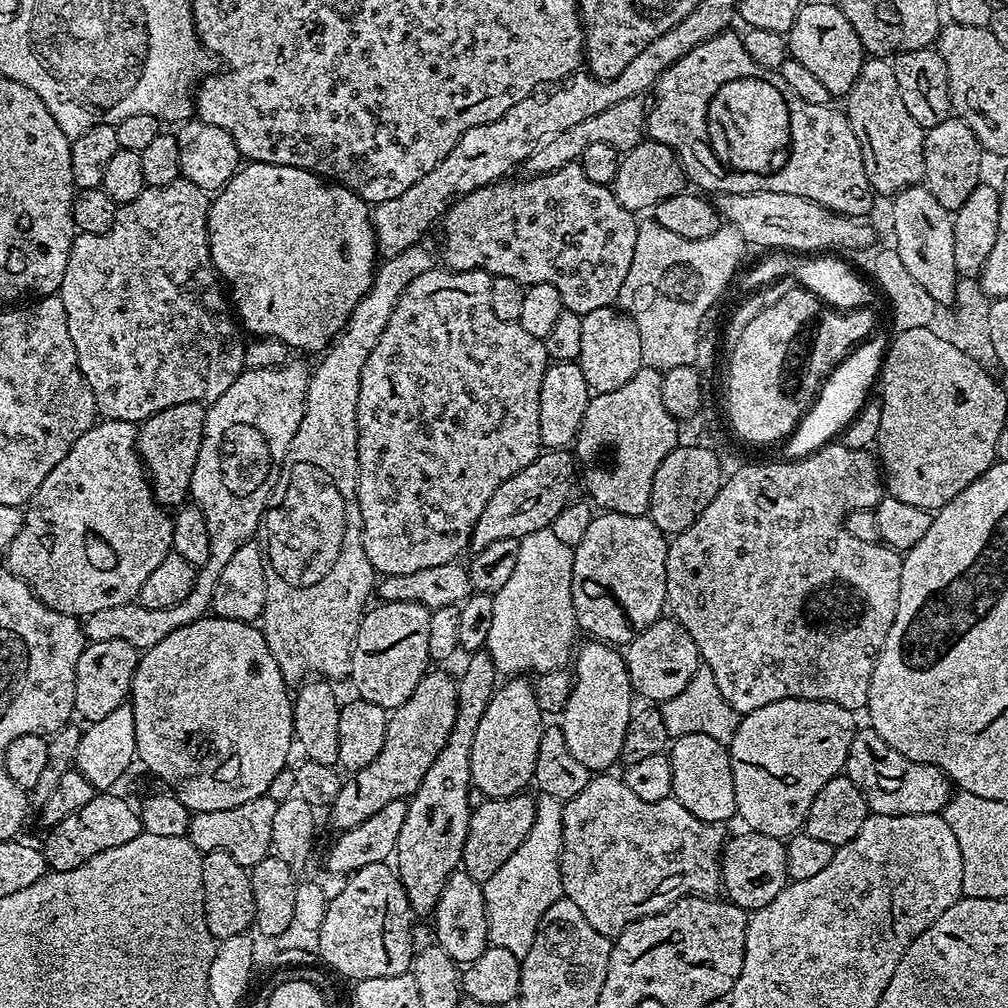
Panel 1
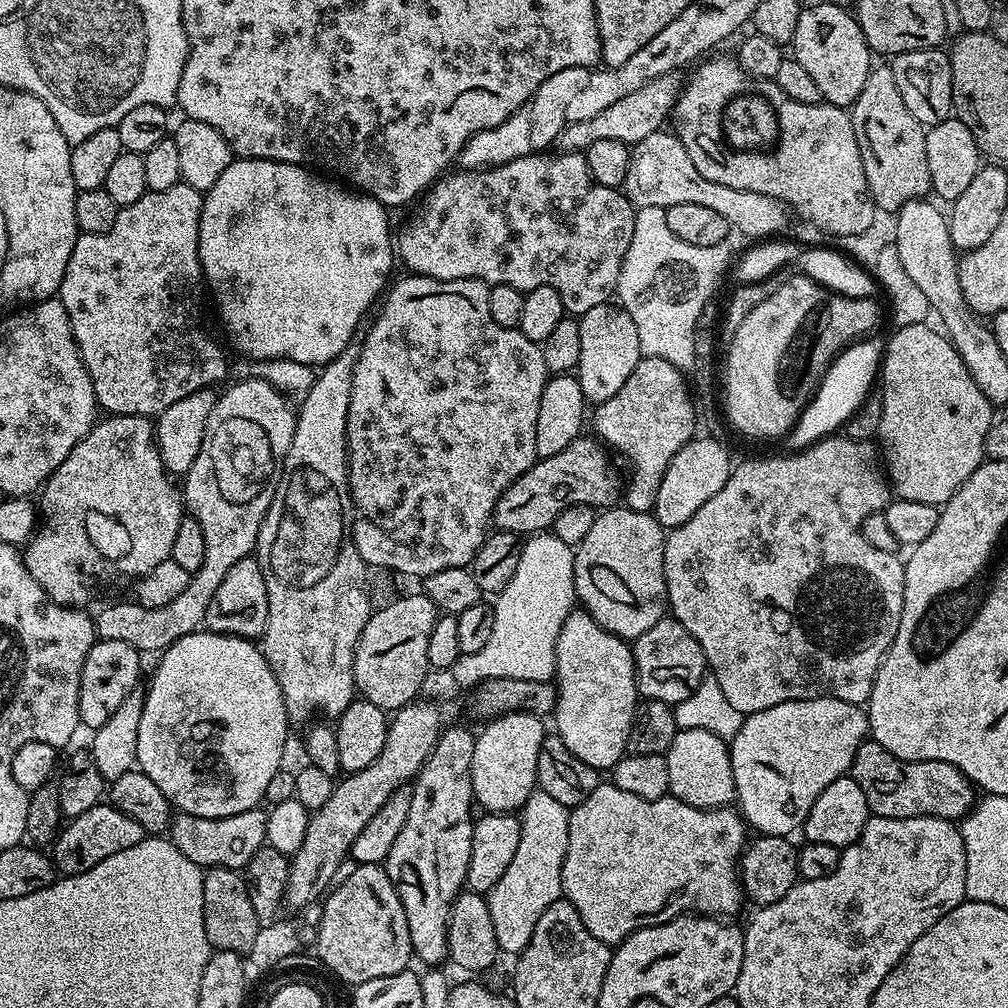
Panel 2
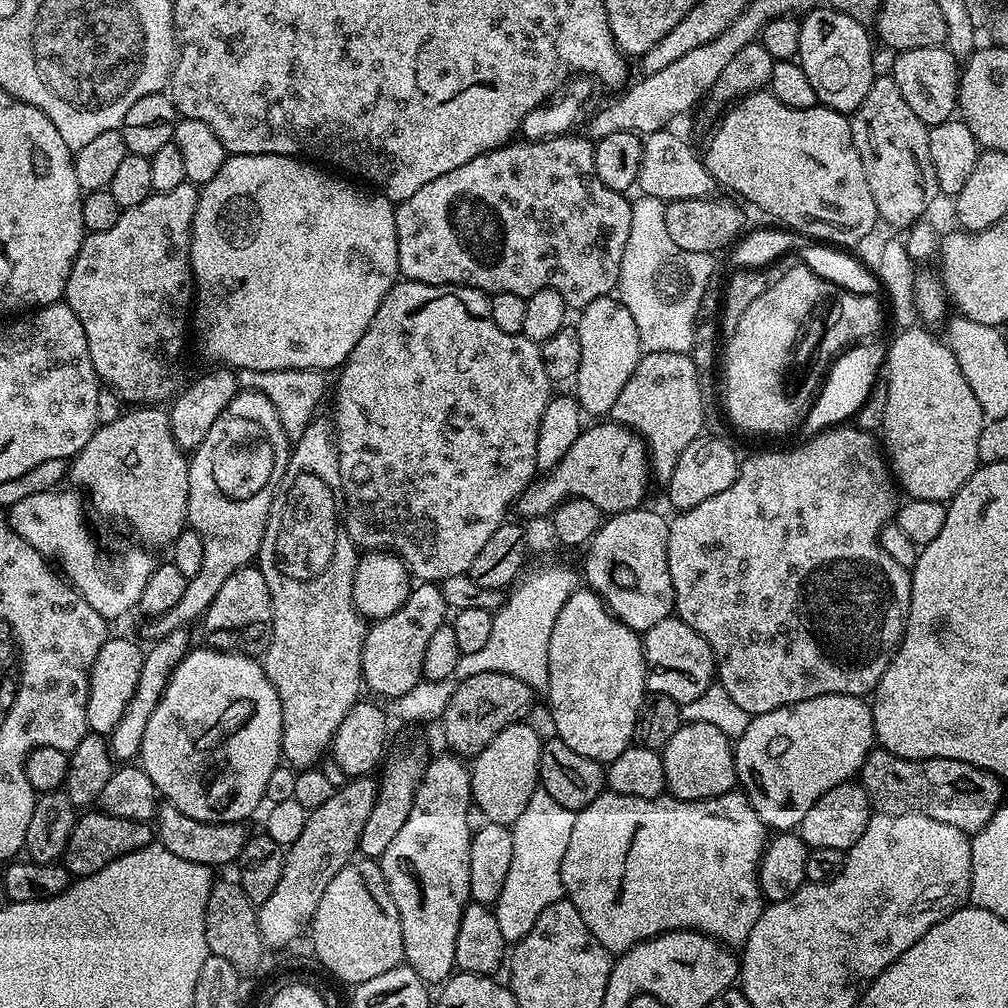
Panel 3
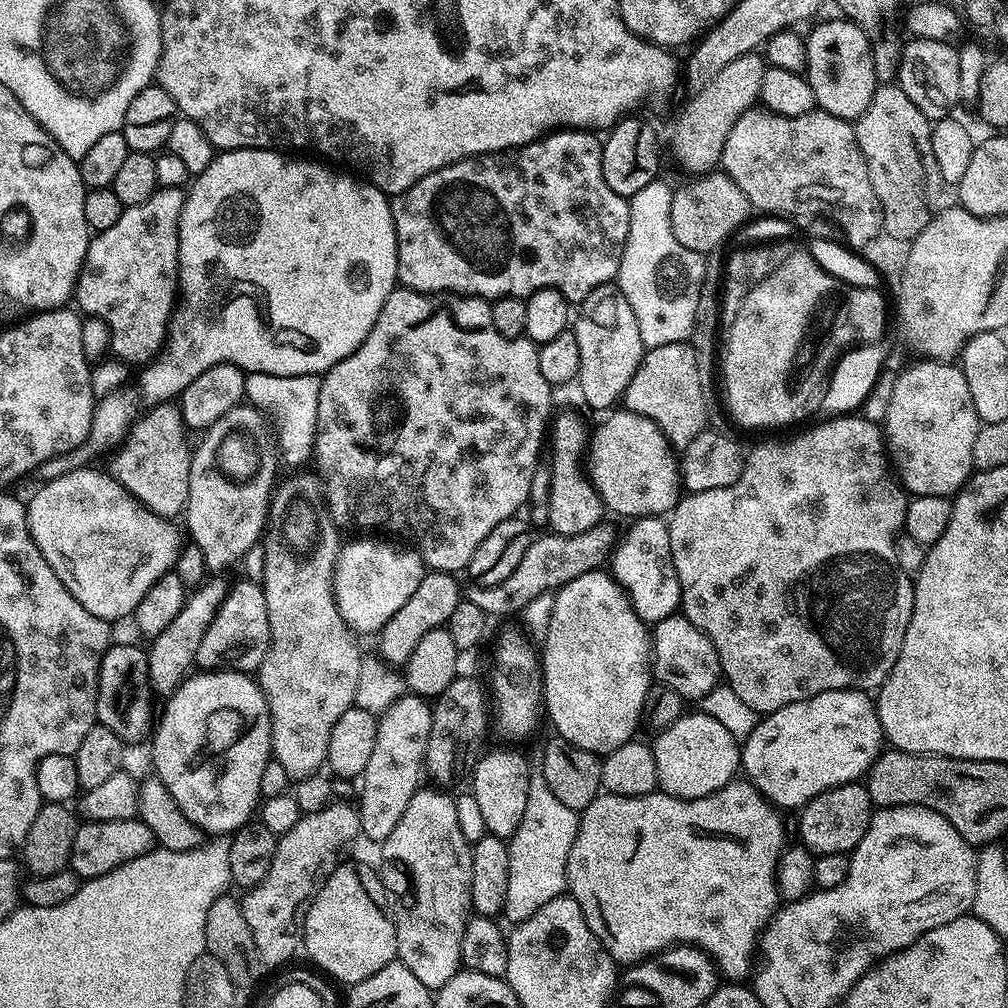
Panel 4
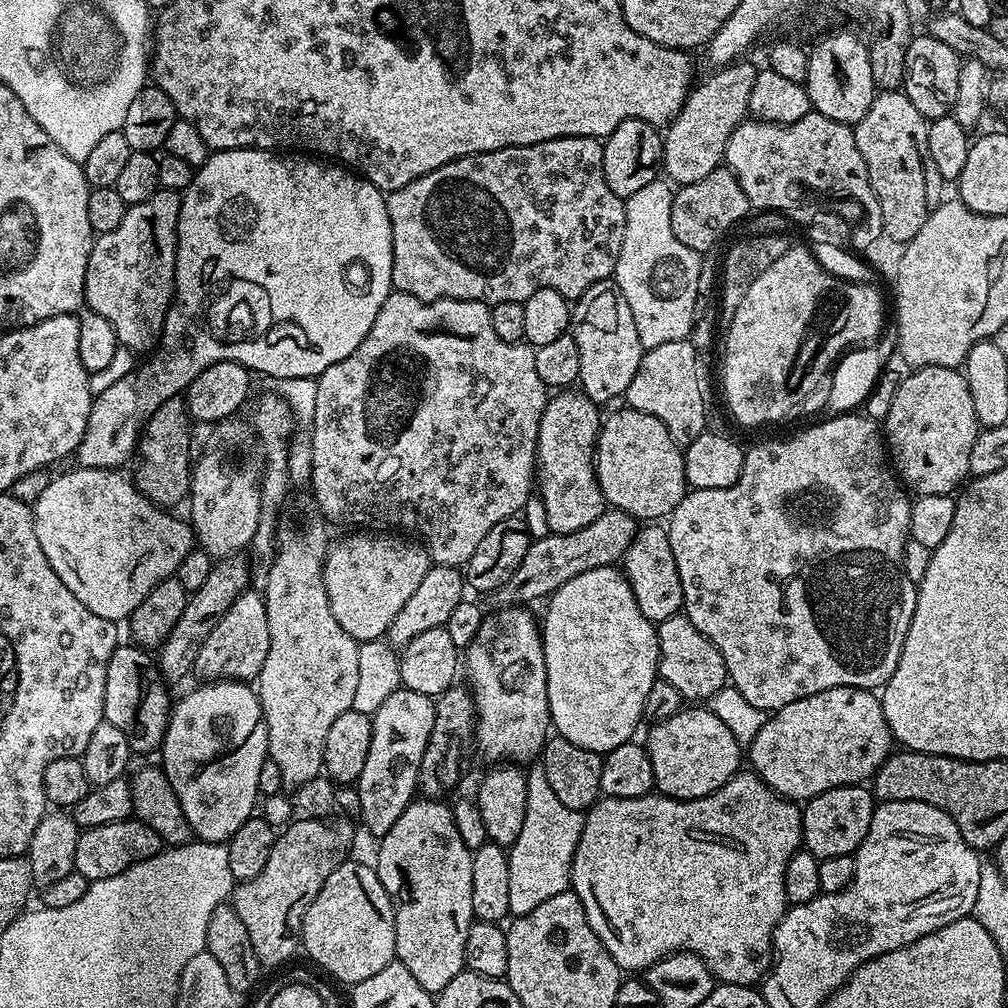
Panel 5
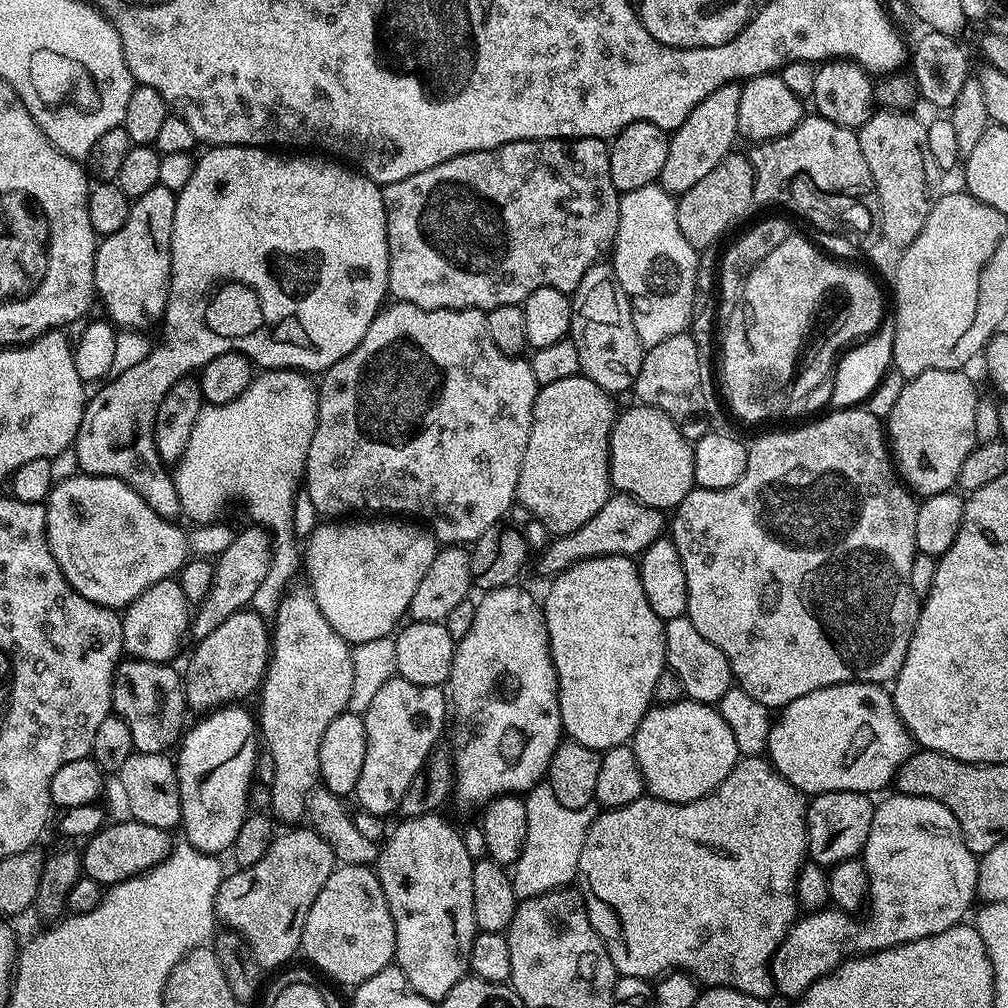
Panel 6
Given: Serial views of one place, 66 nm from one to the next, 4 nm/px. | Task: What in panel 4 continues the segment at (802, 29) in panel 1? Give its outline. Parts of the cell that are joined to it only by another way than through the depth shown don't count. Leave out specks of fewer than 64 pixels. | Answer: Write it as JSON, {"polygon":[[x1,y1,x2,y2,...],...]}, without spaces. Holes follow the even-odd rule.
{"polygon":[[837,19,811,25,812,33,807,33,806,36,806,79,814,90,816,108,819,111,829,112,838,118,854,122,864,113,866,106,870,106,870,98,874,98,878,81,874,74,874,58,868,35,850,20]]}

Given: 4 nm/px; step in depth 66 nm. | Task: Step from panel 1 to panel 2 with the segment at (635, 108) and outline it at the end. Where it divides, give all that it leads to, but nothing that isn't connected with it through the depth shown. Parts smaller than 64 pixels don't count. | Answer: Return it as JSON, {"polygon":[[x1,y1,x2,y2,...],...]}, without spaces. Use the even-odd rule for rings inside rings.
{"polygon":[[670,73,657,77,647,82,646,86,641,86,639,90,617,100,611,106,600,111,590,120,570,122,565,125,557,140,557,145,561,151,587,151,594,142,603,139,613,139,621,141,626,145,633,145,647,134,659,131,669,119,675,107,676,100,682,91,682,78,679,73]]}

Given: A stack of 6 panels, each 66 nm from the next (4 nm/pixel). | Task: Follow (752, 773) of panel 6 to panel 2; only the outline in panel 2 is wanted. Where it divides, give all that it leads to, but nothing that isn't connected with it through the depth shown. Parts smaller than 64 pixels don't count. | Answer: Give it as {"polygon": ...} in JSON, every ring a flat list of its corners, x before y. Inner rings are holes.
{"polygon":[[601,782,577,808,571,809,568,814,568,845,566,846,566,858,562,862,562,882,560,891,563,899,568,900,578,910,582,922,586,922,586,930,594,934,603,944,615,946,620,944,630,934,634,934,640,928,649,928,662,922,670,922,673,916,681,914,696,913,717,918,732,918,732,915,740,908,740,903,745,903,744,890,740,886,740,873,738,865,740,857,746,847,744,840,744,828,746,821,735,807,726,808,695,808,686,802,682,802,678,797,671,794,658,798,657,800,647,800,637,798,634,794,626,790,618,790,618,786,611,782]]}

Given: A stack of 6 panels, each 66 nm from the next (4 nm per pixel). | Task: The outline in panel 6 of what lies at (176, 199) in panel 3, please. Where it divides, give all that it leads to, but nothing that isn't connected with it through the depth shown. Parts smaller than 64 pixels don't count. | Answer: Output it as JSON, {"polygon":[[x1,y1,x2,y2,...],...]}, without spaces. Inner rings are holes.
{"polygon":[[155,188,147,194,132,200,132,209,126,218,122,230,114,230,114,234,103,237,96,245,94,258,94,282,96,296,104,303,108,311,107,319,113,325,124,330,144,330,152,323,159,321,164,315,164,307,168,301,168,291,172,281,172,231,174,230,174,206,176,193,168,188]]}

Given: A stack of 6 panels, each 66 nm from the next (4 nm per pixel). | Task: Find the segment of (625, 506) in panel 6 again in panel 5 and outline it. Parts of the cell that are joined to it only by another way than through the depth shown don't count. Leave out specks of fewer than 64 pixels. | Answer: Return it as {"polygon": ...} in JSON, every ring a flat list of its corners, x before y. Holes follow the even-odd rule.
{"polygon":[[609,507,601,516,594,518,594,522,590,522,590,526,586,526,574,534,563,536,554,532,541,540,533,540,526,550,526,558,522,558,522,566,518,566,518,570,514,570,510,579,501,588,496,589,494,599,497,600,497,605,531,605,531,600,536,600,539,596,544,596,543,598,551,597,553,592,559,590,566,582,570,582,570,578,578,578,578,574,586,574,586,570,615,565,628,551,628,547,632,544,632,539,636,537,637,531,638,522,634,517,617,508]]}

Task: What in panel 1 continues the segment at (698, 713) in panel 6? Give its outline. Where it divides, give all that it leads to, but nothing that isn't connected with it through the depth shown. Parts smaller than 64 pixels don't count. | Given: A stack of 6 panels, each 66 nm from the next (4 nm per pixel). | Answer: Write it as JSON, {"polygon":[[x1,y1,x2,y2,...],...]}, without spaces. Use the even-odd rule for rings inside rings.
{"polygon":[[706,734,677,736,670,744,670,759,674,774,672,796,679,804,686,806,694,818,720,826,725,823,723,820,737,815,732,758,725,745]]}

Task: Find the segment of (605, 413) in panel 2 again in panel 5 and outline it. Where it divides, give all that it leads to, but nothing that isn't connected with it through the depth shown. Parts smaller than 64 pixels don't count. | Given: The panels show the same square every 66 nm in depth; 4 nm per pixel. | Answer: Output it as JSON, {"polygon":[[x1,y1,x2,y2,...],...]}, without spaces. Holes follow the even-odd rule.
{"polygon":[[687,339,662,342,662,346,647,349,638,366,638,374,634,374,623,399,629,408,642,414,654,414,654,418,670,430,670,438,674,438,676,444,687,446,709,427,708,404,704,396,706,389,698,375,698,354,691,339]]}

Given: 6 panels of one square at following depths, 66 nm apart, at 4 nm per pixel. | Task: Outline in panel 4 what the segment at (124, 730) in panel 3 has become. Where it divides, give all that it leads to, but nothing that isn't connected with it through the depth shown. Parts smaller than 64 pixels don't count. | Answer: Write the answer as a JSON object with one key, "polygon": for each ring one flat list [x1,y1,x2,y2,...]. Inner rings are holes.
{"polygon":[[216,576,199,585,185,599,182,610,178,610,178,618,174,618,174,622,170,622,170,626,166,626,166,630,162,630,162,634,151,637,149,644,152,645,147,645,146,648,148,686,155,695,157,692,161,698,171,696,177,686,183,682,184,677,193,671,198,646,202,646,202,638,206,638,206,630,222,606,224,595,228,593,230,587,229,581,226,582,222,579,224,578]]}

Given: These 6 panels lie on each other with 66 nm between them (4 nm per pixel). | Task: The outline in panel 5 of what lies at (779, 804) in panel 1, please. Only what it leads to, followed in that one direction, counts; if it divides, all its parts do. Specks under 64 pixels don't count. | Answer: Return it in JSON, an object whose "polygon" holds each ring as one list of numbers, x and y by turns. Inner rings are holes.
{"polygon":[[831,688,830,690,822,690,810,698,798,698,798,702,790,702,790,706,777,708,775,712,771,713,765,719,762,730,758,730,758,738,754,738,754,742,747,749,746,756,747,759,748,756,752,759,752,764,750,764,751,771,763,778,779,796,783,796,784,799,793,802,807,802,815,798,818,794,822,794,826,790,837,788,843,784,864,784,871,781,876,771,882,766,884,759,893,751,893,748,892,732,888,728,884,711,880,705,880,696,875,691,865,690,863,688]]}

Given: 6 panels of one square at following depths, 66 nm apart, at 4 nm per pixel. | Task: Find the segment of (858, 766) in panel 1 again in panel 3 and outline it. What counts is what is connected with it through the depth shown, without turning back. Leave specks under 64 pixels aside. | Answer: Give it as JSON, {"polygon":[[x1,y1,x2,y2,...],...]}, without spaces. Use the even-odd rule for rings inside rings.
{"polygon":[[879,746,873,747,864,759,858,780,879,814,922,814,926,818,934,818,934,822,958,826,958,830,969,834,982,830,1005,799,1005,785,1000,777,985,768,937,756,929,760,907,760]]}

